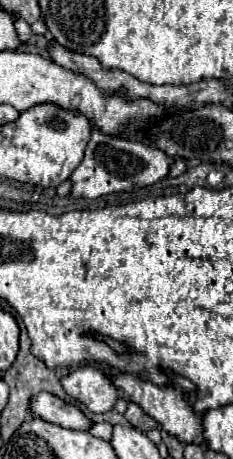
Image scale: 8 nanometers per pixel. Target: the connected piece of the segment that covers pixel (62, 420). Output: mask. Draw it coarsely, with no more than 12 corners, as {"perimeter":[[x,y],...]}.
{"perimeter":[[52,393],[32,401],[32,413],[74,431],[90,431],[92,421],[72,403]]}

